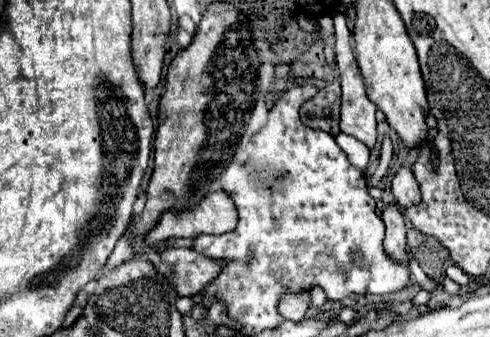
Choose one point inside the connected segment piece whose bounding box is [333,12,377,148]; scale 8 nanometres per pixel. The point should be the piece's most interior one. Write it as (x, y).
(357, 116)

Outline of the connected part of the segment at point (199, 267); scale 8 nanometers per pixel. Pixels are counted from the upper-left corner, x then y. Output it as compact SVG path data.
M167 248L157 266L177 288L179 296L195 296L223 270L223 260L213 260L189 248Z

